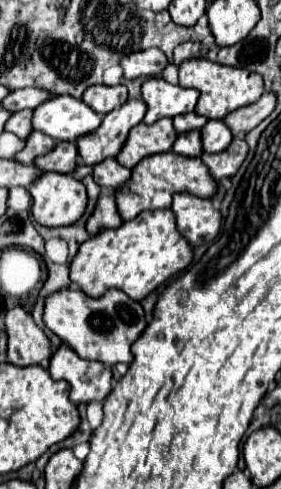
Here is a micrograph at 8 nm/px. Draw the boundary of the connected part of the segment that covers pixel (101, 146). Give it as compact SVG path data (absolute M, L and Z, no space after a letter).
M142 98L128 100L118 110L104 116L102 124L88 136L78 140L78 154L84 164L94 166L106 158L116 158L128 138L130 128L142 122L146 114L146 102Z

